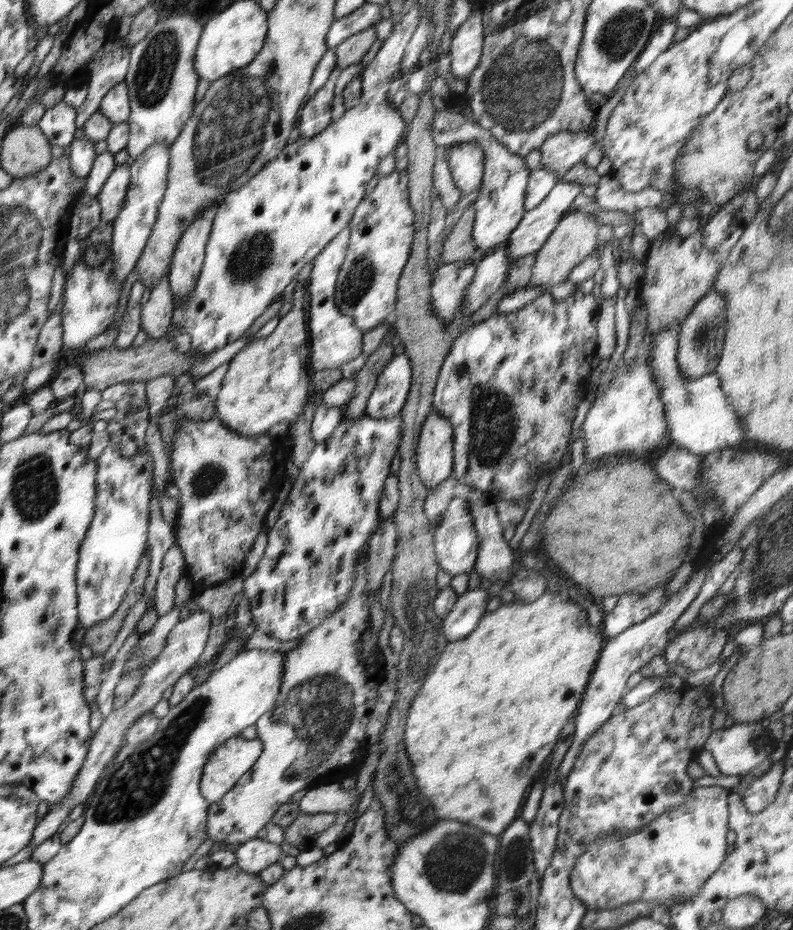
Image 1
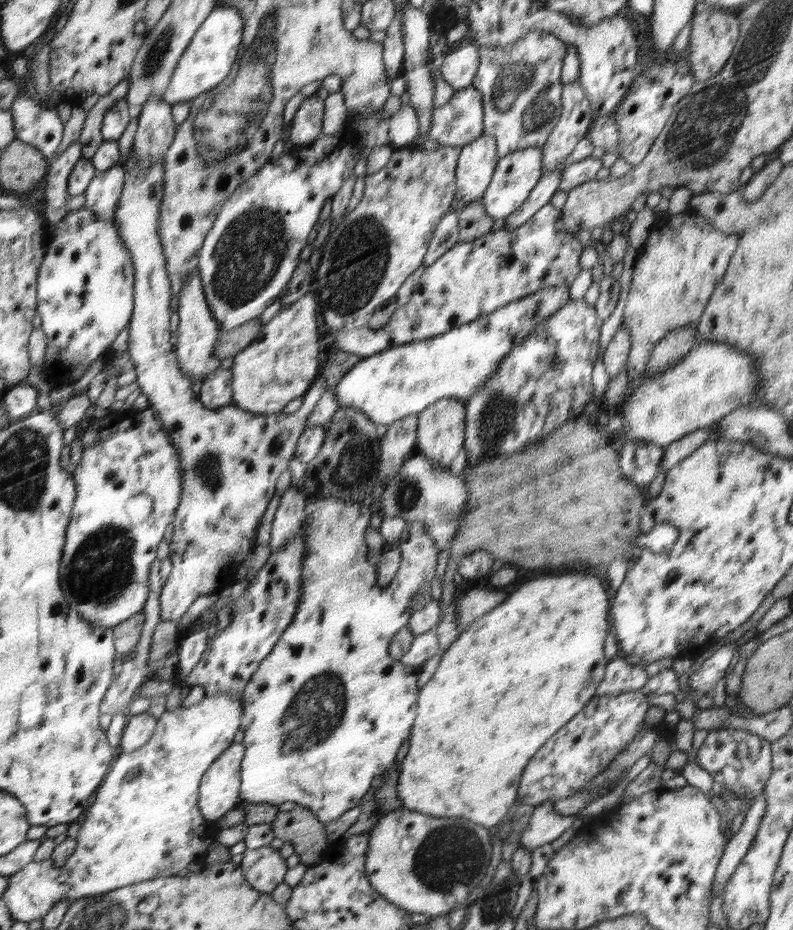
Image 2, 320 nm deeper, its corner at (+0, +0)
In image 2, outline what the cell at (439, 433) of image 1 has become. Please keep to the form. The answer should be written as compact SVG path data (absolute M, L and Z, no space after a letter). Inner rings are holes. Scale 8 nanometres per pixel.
M443 398L430 404L417 420L416 445L435 465L448 468L454 457L462 450L465 441L465 403L455 398Z

